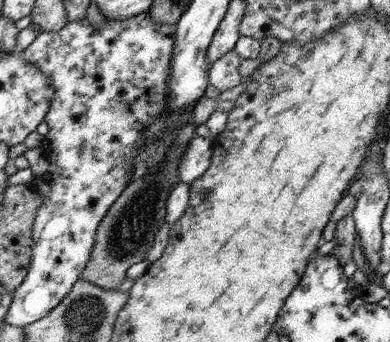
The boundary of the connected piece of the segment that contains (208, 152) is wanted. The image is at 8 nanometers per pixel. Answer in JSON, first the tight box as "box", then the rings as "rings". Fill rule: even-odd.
{"box":[178,136,214,185],"rings":[[[194,136],[184,151],[180,165],[178,165],[178,177],[182,183],[190,185],[198,177],[206,173],[211,164],[214,142],[210,138]]]}

